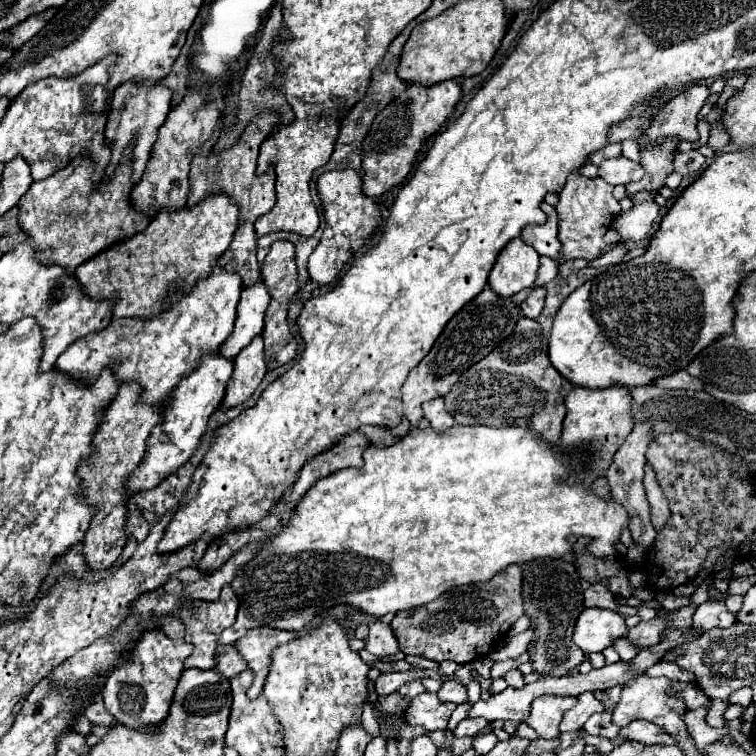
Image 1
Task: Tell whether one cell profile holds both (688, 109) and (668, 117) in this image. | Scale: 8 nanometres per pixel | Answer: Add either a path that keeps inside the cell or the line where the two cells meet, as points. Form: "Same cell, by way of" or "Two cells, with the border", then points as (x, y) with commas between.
Same cell, by way of (678, 113)

